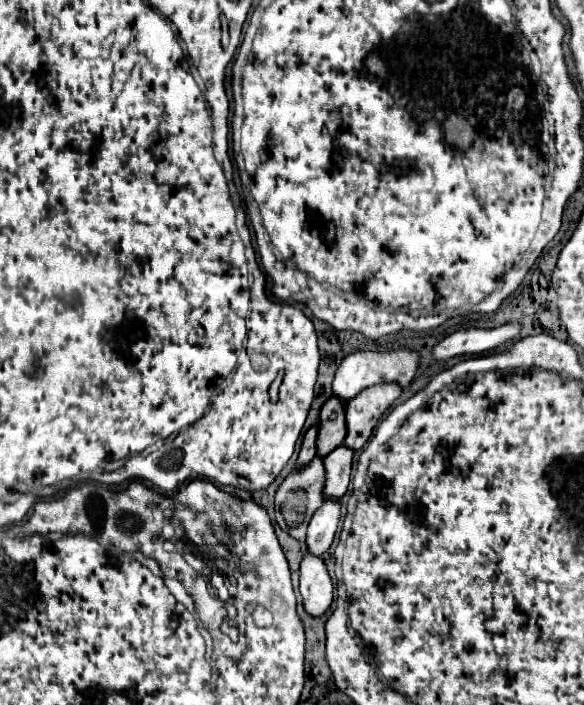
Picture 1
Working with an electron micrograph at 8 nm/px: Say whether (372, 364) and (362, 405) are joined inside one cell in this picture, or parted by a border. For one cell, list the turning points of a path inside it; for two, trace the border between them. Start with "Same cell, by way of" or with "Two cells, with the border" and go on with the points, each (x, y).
Two cells, with the border (346, 405), (360, 395), (362, 391), (369, 390), (370, 387), (382, 386), (384, 383), (396, 383), (398, 387), (406, 390)

